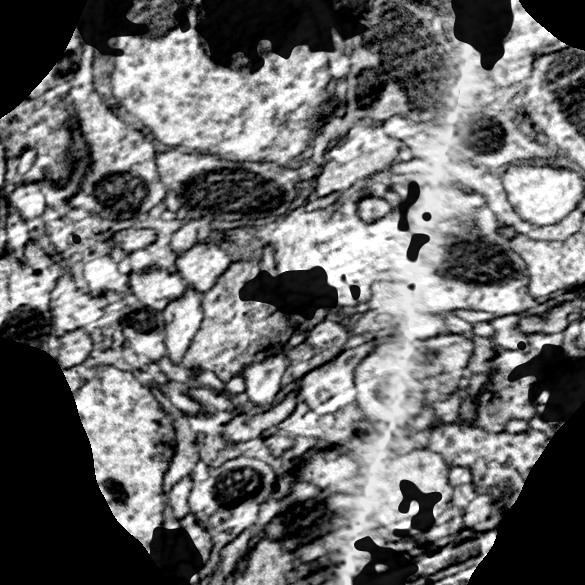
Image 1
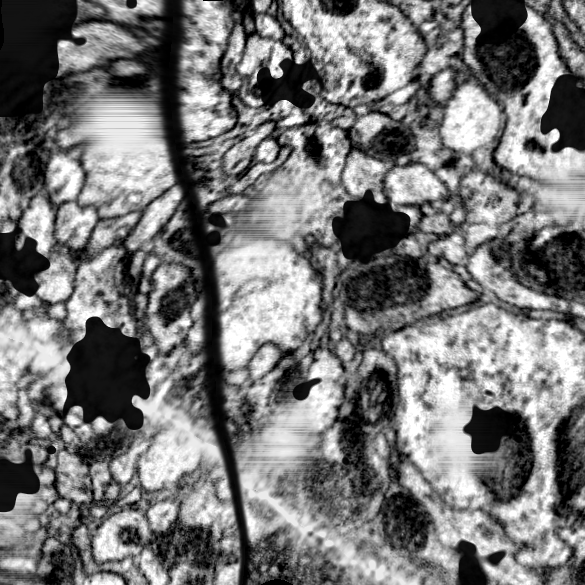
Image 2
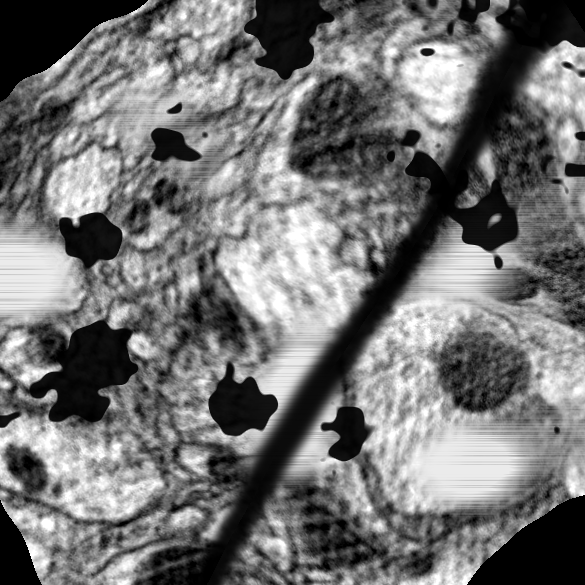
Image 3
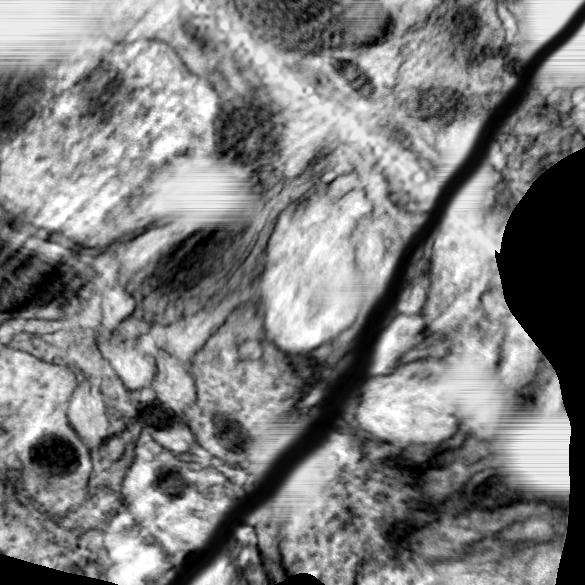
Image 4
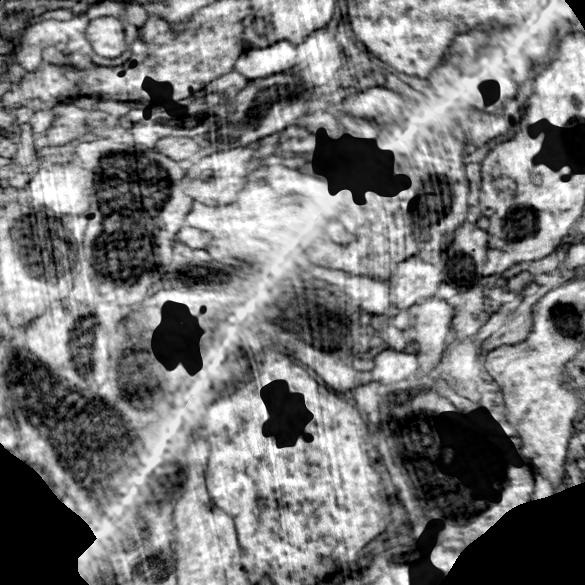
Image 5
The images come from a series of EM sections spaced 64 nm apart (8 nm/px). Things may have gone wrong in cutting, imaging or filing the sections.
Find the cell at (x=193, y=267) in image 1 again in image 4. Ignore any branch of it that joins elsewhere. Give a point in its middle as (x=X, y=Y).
(x=181, y=341)

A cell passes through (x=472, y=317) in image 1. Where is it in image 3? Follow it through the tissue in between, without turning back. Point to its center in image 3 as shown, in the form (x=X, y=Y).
(x=264, y=128)

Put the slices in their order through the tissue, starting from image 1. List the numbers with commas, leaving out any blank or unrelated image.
1, 3, 2, 4, 5

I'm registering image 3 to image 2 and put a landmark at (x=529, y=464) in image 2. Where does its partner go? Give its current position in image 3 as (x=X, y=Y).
(x=498, y=397)

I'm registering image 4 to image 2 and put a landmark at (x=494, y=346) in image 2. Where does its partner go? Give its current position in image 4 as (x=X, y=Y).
(x=98, y=199)

